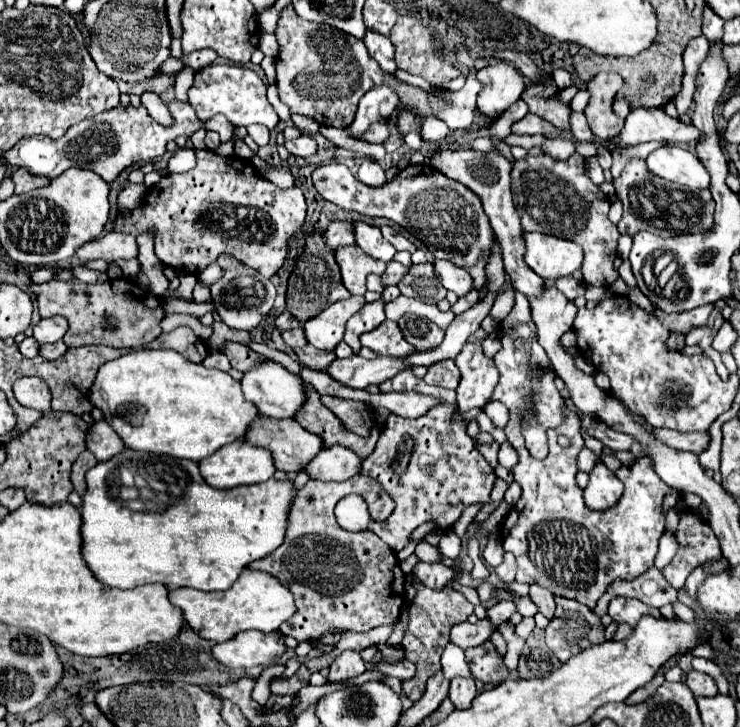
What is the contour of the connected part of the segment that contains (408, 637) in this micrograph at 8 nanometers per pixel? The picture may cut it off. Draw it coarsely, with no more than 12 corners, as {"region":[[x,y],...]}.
{"region":[[453,587],[425,589],[409,607],[405,655],[417,675],[403,683],[411,701],[441,669],[451,627],[473,615]]}

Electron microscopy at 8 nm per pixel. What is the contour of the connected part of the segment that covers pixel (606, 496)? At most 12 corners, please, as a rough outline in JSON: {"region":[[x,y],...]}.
{"region":[[603,461],[585,489],[585,505],[605,511],[623,495],[623,483]]}

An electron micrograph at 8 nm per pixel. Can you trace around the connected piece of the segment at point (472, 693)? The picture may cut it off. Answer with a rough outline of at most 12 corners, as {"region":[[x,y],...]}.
{"region":[[451,679],[455,709],[469,709],[477,687],[473,679]]}

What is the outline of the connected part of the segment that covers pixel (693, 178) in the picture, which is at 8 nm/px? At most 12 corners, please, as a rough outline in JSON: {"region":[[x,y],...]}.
{"region":[[677,145],[653,151],[653,175],[689,189],[709,189],[699,157]]}

